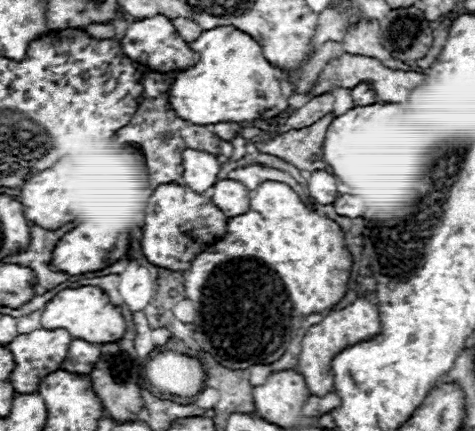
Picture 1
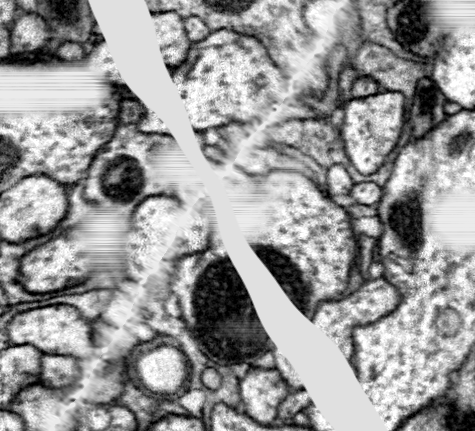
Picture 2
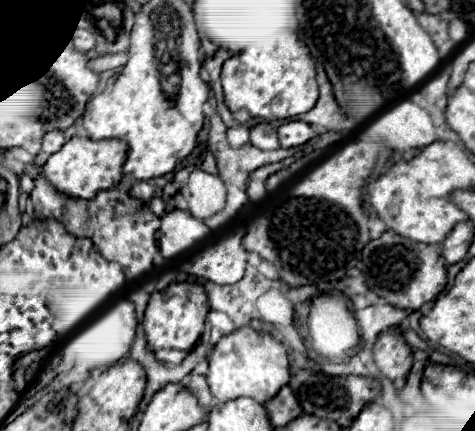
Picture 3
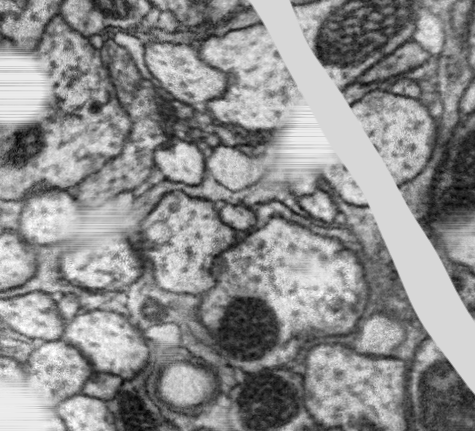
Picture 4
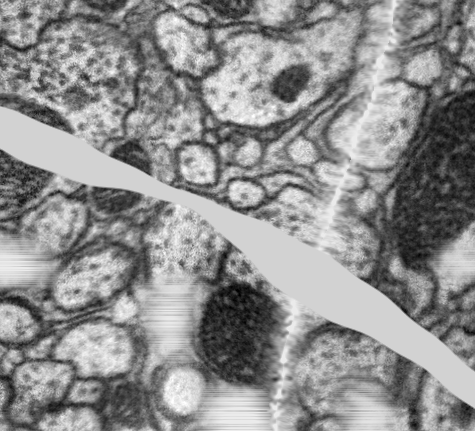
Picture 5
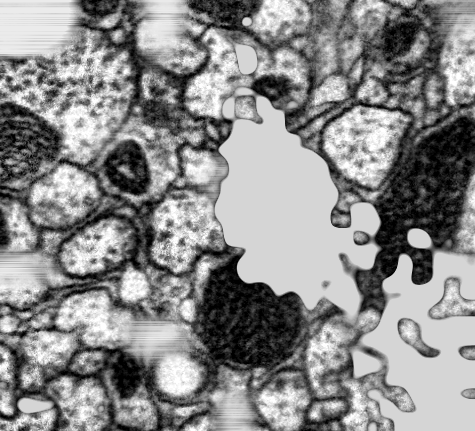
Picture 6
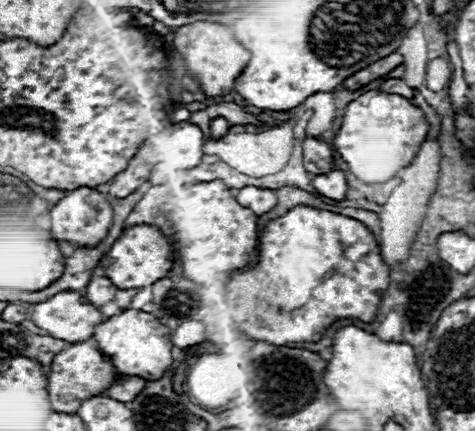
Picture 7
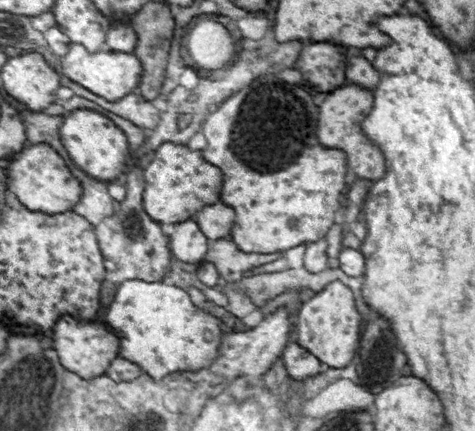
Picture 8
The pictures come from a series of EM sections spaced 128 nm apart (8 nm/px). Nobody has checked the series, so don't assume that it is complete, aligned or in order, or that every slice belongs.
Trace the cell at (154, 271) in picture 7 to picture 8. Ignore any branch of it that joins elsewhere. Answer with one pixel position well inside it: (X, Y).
(100, 148)

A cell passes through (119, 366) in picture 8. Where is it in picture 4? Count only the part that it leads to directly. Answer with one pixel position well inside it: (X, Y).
(167, 23)

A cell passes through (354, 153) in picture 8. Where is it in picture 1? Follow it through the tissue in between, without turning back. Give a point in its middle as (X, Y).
(360, 322)

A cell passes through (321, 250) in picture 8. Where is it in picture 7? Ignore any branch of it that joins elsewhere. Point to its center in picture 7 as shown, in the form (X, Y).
(315, 153)

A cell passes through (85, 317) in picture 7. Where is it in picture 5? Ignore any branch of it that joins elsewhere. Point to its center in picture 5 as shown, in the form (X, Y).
(7, 322)

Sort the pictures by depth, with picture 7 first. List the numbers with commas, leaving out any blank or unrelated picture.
7, 4, 3, 5, 6, 1, 2, 8

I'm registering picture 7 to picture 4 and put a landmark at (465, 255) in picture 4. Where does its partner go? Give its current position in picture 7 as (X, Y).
(445, 258)

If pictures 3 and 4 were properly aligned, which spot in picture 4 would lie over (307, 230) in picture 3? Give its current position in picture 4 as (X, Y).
(241, 324)

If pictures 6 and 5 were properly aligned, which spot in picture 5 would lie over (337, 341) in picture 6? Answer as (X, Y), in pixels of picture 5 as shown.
(327, 356)

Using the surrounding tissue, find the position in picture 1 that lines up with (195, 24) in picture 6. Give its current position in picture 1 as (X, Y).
(195, 24)

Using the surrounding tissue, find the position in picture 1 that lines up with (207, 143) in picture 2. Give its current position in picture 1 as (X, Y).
(204, 139)

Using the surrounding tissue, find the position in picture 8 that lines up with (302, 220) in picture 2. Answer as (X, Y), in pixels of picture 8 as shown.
(288, 213)

